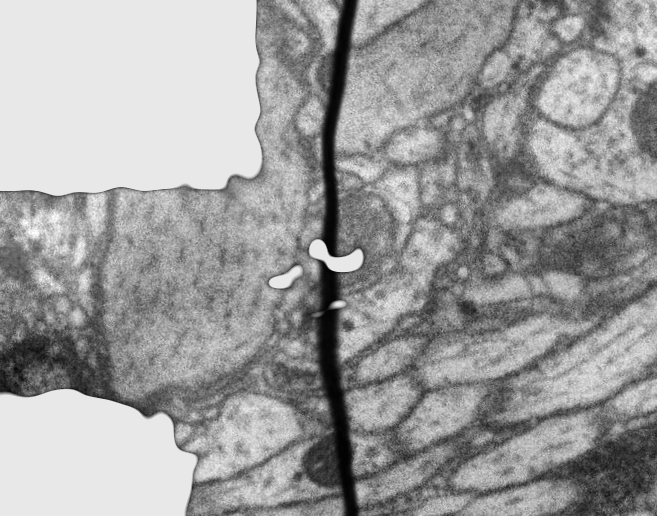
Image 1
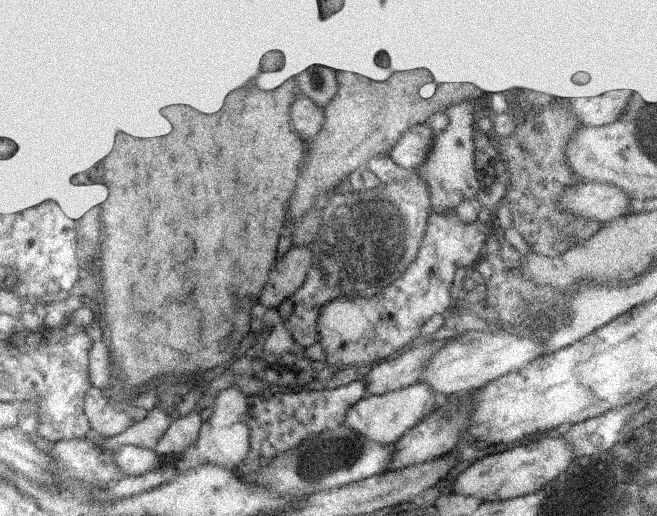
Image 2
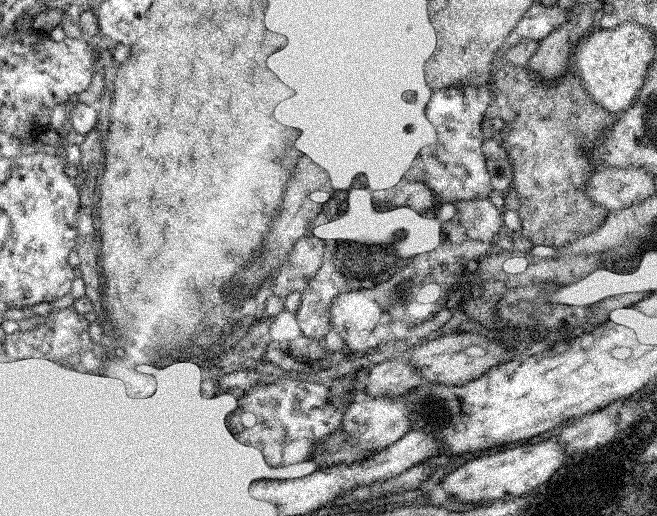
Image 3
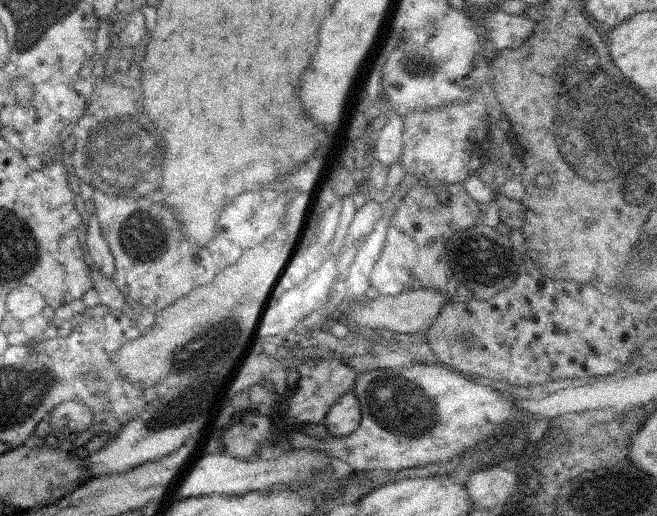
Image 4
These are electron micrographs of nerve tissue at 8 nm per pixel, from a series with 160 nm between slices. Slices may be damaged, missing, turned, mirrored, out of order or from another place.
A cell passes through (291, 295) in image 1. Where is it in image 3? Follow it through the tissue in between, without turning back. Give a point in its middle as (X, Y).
(306, 259)

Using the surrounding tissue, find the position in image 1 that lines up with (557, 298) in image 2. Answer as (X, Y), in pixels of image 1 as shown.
(545, 298)

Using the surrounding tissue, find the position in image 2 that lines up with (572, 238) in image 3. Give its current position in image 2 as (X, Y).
(568, 246)

